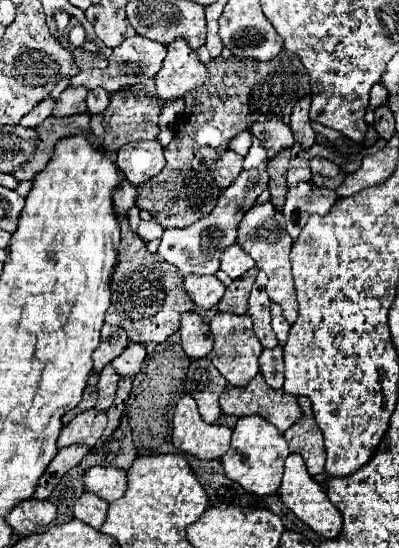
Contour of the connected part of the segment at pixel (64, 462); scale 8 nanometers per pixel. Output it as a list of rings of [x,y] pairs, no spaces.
[[[73,445],[73,447],[65,447],[65,449],[59,449],[57,451],[57,457],[49,463],[47,471],[43,473],[43,477],[39,479],[39,485],[37,485],[37,491],[35,491],[35,499],[37,501],[45,501],[49,499],[49,495],[53,493],[55,485],[59,483],[59,479],[69,471],[73,469],[75,465],[81,463],[81,459],[89,453],[89,447],[87,445]]]

